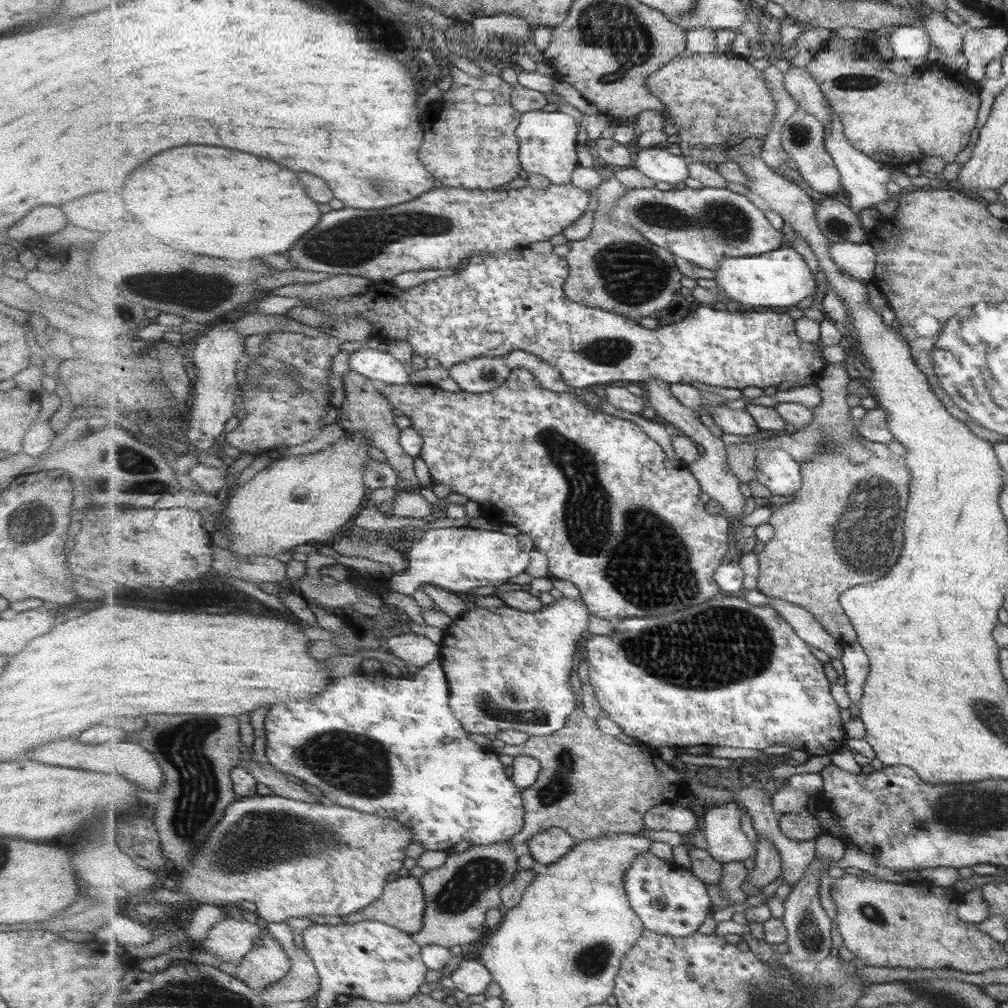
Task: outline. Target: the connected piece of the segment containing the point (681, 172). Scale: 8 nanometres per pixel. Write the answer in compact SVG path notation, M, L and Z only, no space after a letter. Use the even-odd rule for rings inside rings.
M660 146L643 149L636 156L635 168L655 182L664 182L672 186L687 180L689 162L683 155L675 156Z

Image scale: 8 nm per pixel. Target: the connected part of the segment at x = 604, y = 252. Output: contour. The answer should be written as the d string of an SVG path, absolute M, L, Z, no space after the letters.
M615 176L605 177L605 181L597 190L599 208L596 211L596 219L588 236L589 238L570 244L570 251L565 256L571 269L571 277L567 279L565 292L571 300L578 301L579 304L607 309L609 312L616 312L639 322L643 316L649 316L649 314L653 314L653 312L657 312L661 308L667 308L672 303L673 296L681 288L681 280L683 280L684 274L678 267L678 262L673 252L670 252L667 248L660 248L652 244L633 225L614 221L608 217L610 210L616 206L616 202L620 198L627 196L629 190Z

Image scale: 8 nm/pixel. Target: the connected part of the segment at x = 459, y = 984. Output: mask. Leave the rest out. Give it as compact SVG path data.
M466 960L453 971L451 979L456 989L465 994L483 994L493 982L492 972L480 961Z

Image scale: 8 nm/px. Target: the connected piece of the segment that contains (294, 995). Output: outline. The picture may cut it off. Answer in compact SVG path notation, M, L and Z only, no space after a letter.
M286 920L280 923L268 923L267 929L287 951L291 961L291 970L285 978L273 986L261 990L262 997L267 1004L270 1000L287 1003L316 998L322 989L322 978L309 953L295 946L293 942L295 930L287 925Z

